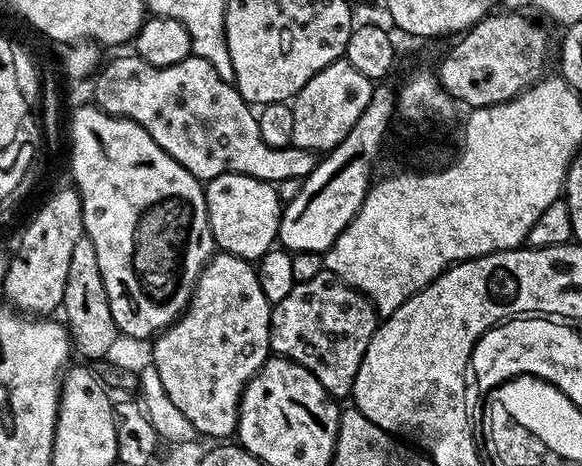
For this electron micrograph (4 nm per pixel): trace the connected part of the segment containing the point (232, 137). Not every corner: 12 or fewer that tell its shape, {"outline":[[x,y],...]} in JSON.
{"outline":[[128,55],[93,77],[94,104],[145,127],[206,183],[302,181],[312,150],[269,147],[204,57]]}

